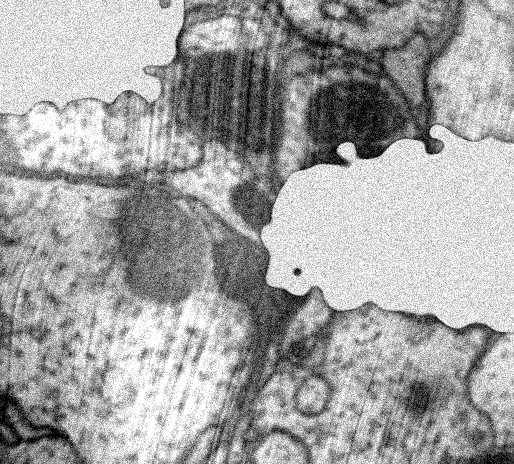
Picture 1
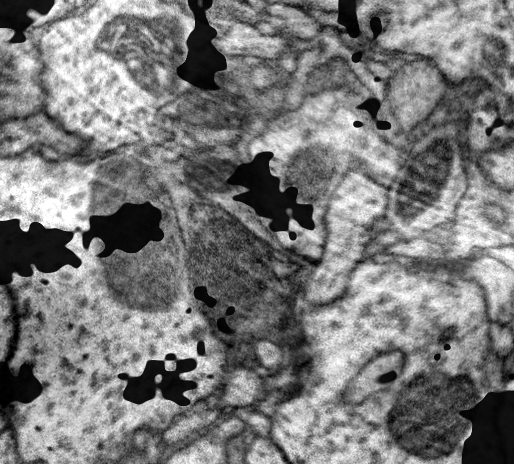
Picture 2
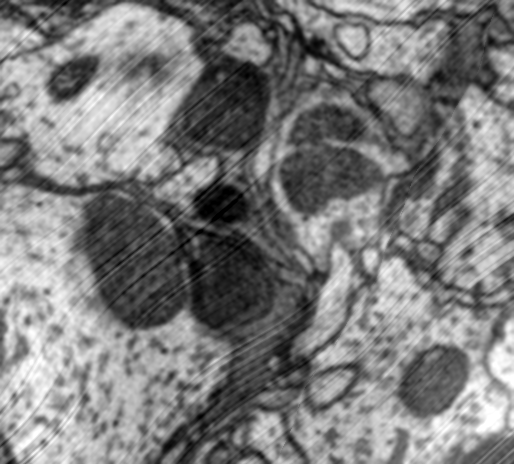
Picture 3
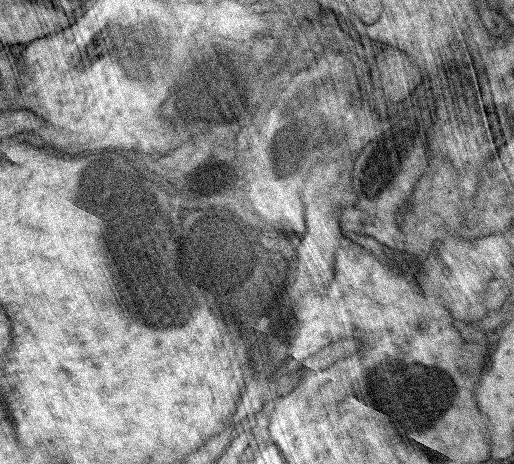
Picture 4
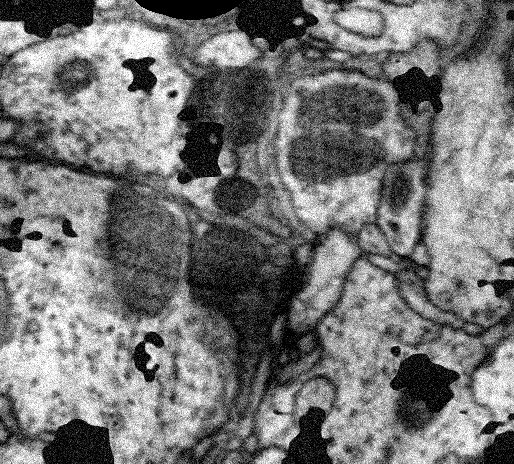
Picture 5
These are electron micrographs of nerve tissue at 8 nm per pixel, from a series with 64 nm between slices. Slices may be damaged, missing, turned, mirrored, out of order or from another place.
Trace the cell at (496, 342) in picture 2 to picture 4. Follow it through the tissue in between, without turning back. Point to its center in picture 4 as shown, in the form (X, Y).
(472, 333)

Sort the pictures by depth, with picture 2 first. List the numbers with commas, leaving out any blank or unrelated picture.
2, 4, 3, 5, 1

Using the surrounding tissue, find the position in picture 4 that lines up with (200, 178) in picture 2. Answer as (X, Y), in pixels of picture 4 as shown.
(196, 186)

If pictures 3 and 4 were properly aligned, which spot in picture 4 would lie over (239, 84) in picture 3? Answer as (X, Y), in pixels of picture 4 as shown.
(218, 62)

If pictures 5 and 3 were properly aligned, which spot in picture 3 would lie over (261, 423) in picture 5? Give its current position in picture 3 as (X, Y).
(248, 430)

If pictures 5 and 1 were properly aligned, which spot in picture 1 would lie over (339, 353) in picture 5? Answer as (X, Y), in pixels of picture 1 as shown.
(335, 356)

